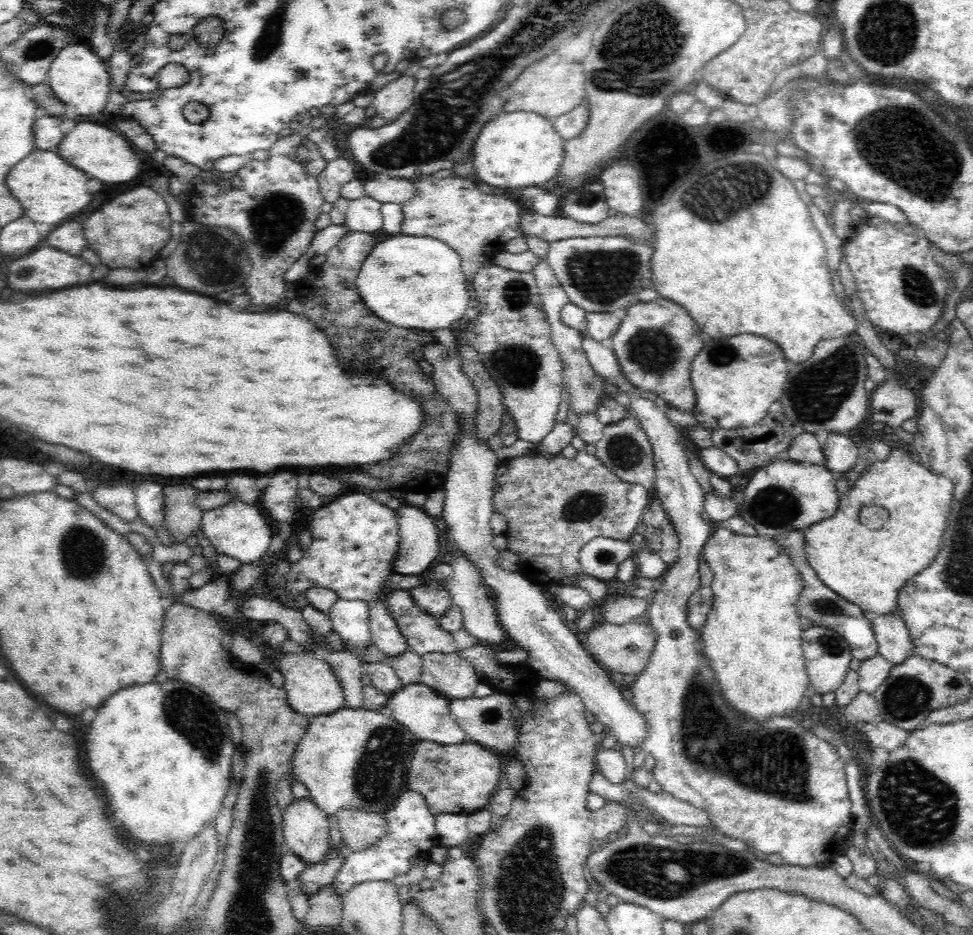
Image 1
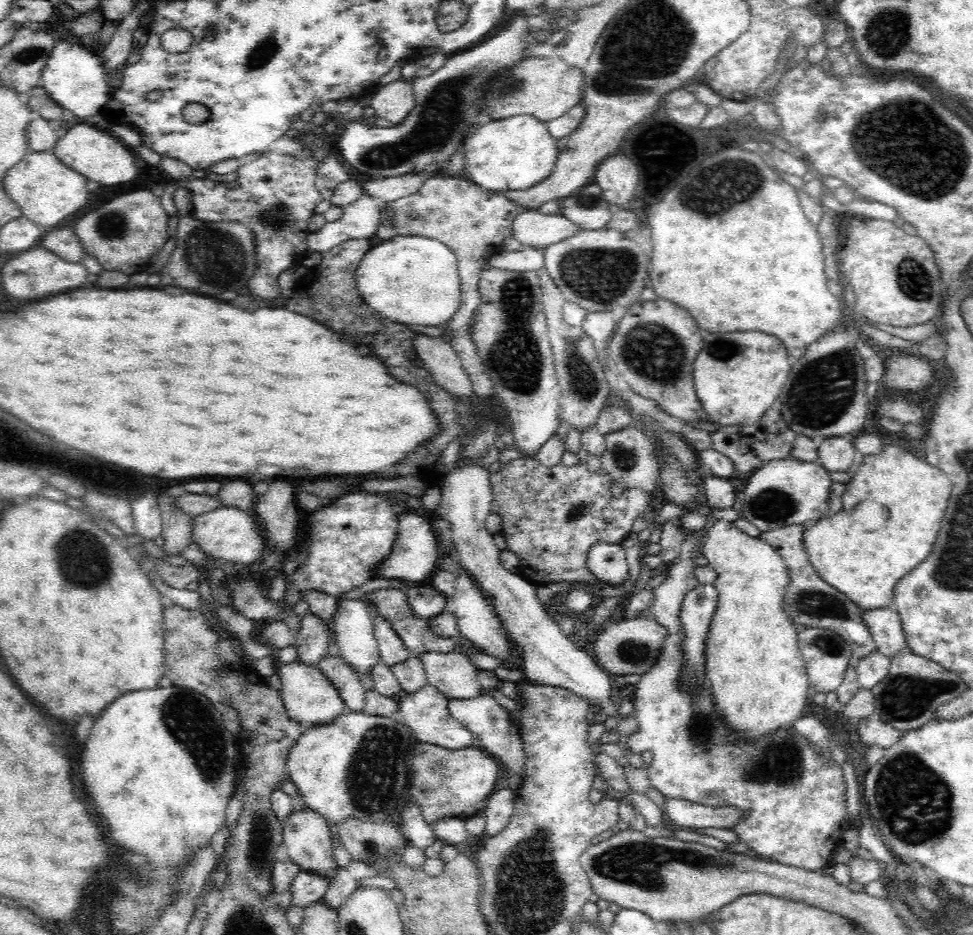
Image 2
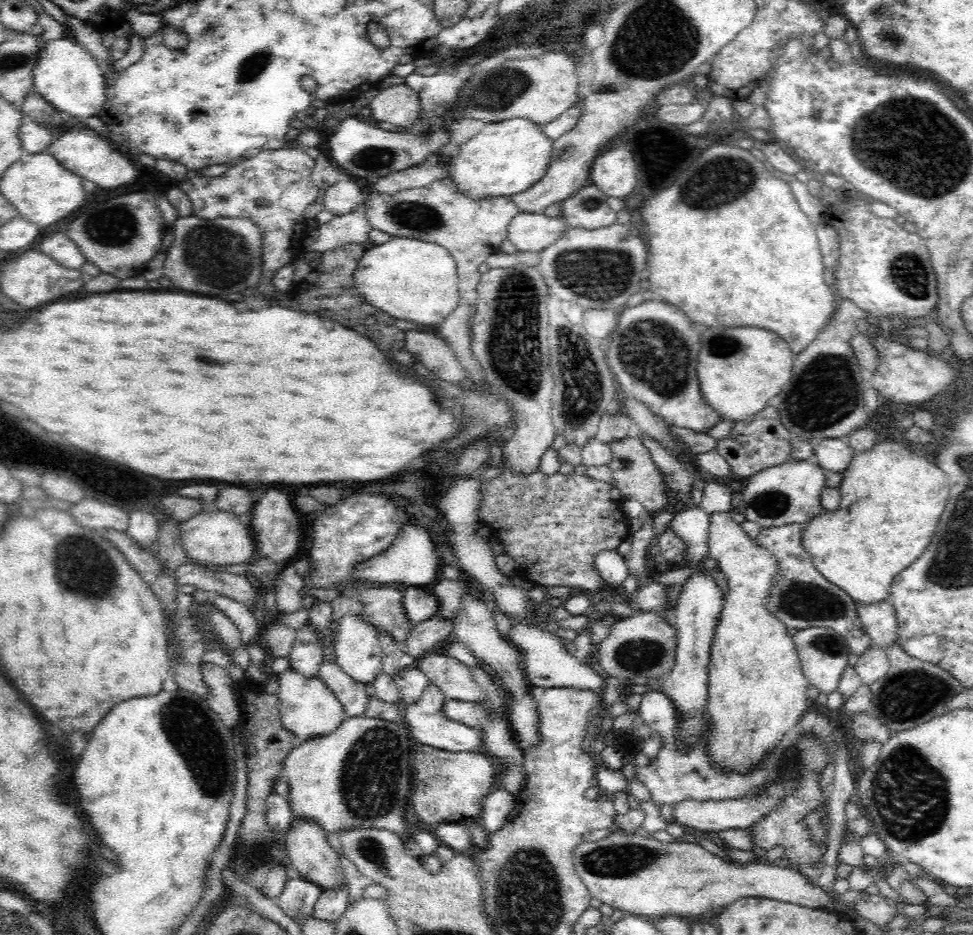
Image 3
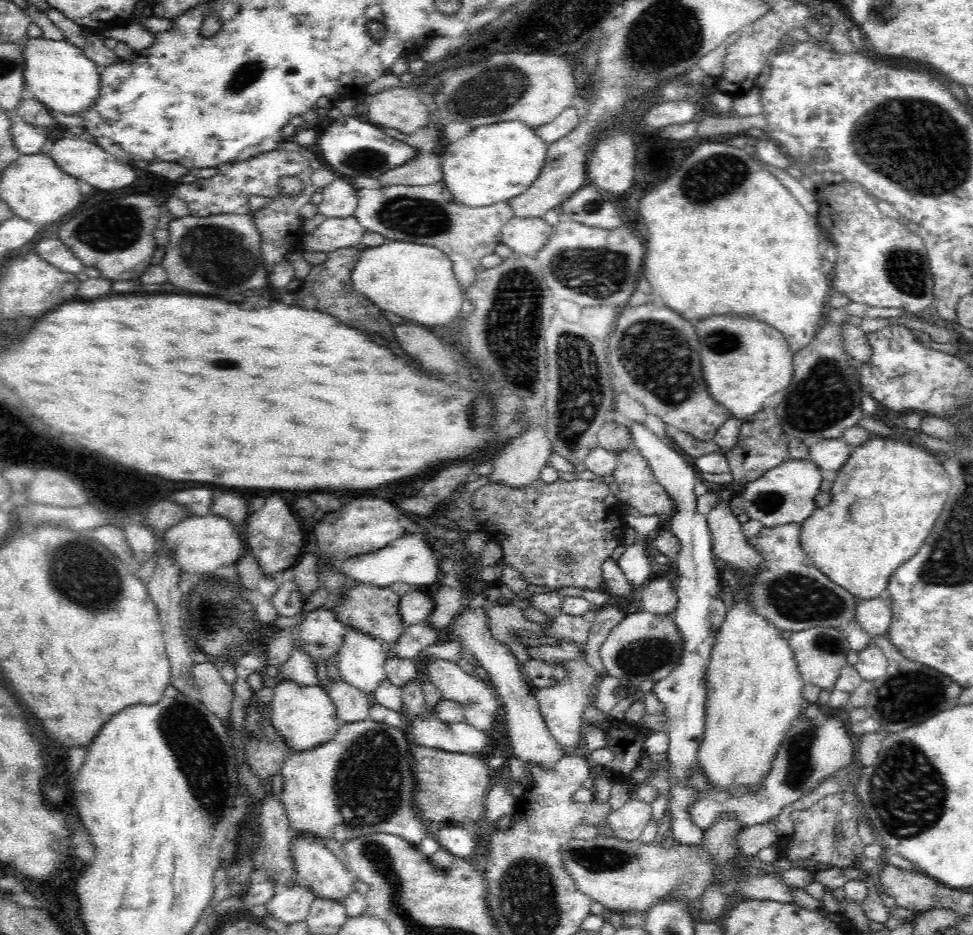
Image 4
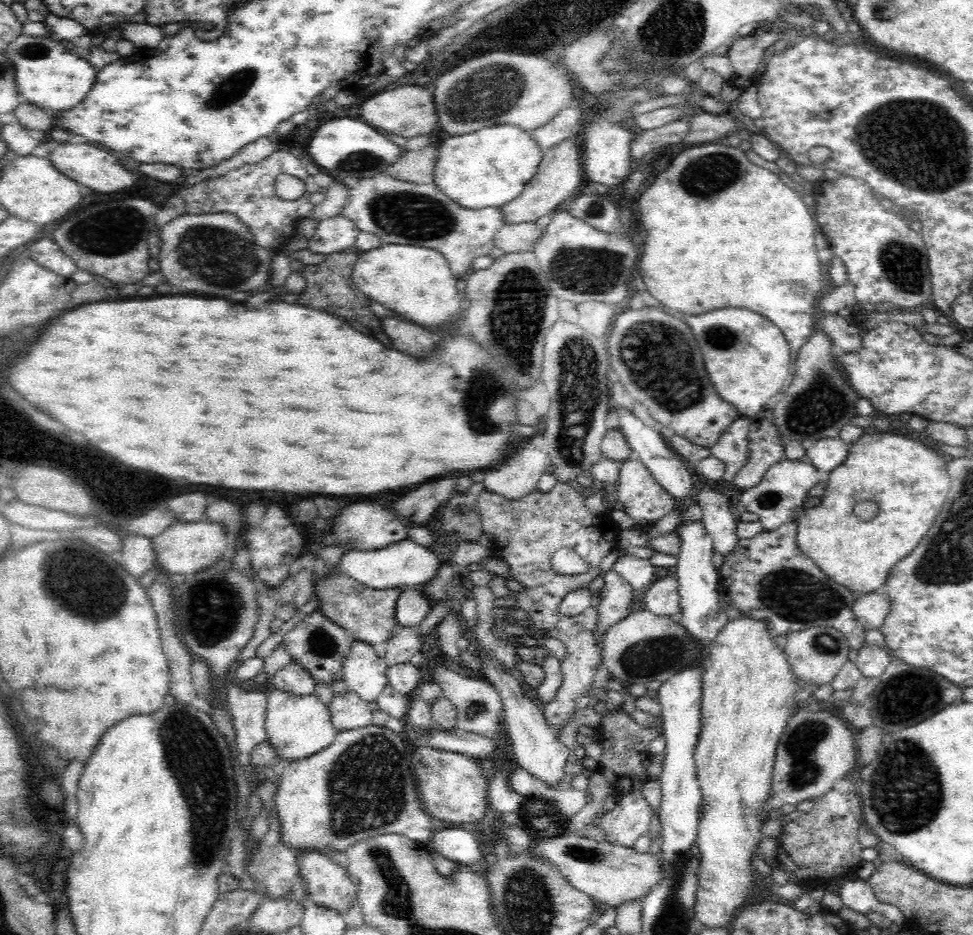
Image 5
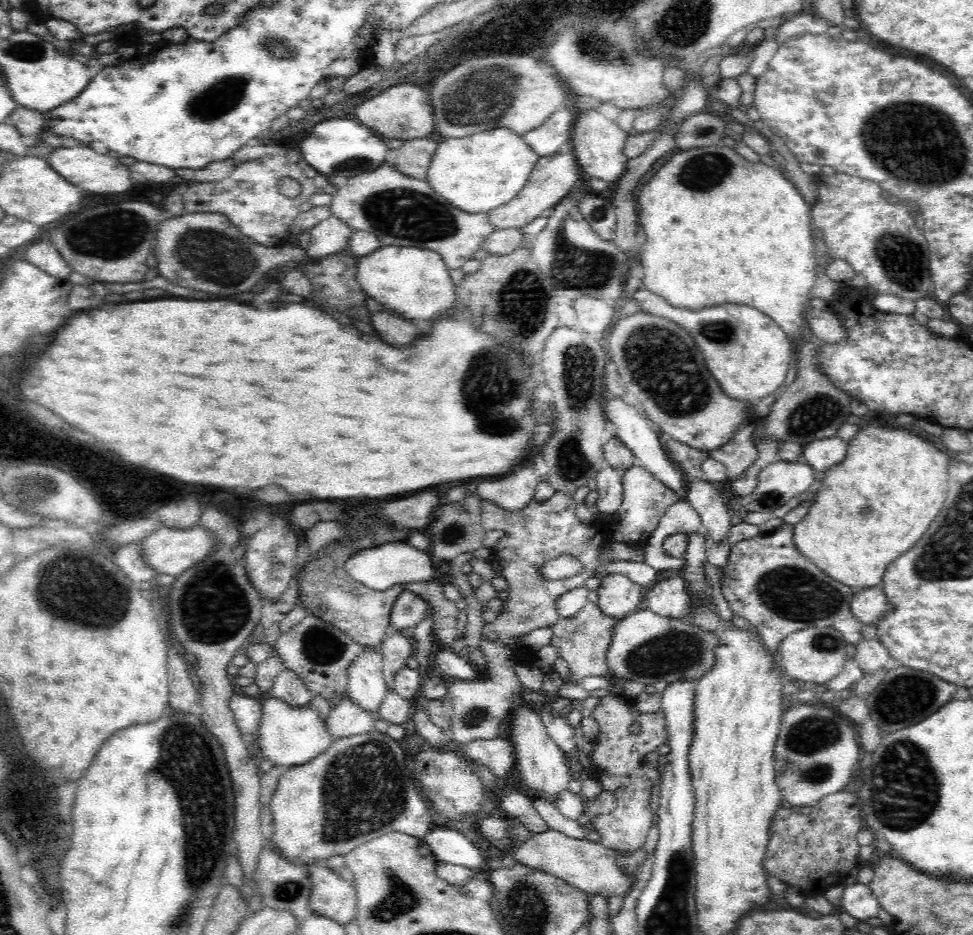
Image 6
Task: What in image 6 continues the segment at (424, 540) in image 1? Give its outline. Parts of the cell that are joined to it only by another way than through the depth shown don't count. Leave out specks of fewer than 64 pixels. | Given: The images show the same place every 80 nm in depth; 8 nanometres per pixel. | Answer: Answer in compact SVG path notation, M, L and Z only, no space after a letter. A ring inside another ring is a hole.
M404 540L358 550L356 554L352 554L346 560L346 573L367 588L388 590L388 588L398 584L406 586L414 582L432 581L434 566L431 554L428 551L418 550Z

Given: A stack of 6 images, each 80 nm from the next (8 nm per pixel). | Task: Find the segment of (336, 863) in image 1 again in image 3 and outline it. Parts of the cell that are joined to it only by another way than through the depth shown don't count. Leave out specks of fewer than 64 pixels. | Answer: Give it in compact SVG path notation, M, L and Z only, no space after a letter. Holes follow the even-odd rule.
M292 869L277 903L290 918L304 919L312 915L323 891L314 881L302 878L300 873Z

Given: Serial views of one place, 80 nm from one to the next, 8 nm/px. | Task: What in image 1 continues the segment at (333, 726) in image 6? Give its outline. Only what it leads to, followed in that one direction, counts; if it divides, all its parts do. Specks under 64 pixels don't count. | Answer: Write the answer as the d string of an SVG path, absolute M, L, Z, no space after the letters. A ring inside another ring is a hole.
M334 651L325 653L326 661L330 663L330 667L332 667L332 671L338 675L338 679L340 679L340 683L343 686L343 692L345 695L346 706L353 709L363 708L363 700L364 696L362 692L365 688L364 684L362 684L362 661L360 661L360 657L356 657L356 655L352 655L350 651Z

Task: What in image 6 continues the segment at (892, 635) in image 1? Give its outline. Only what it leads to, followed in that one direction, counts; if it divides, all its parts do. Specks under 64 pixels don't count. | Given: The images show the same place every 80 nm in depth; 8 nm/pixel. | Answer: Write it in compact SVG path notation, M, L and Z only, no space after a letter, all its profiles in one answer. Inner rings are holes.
M882 584L857 591L850 606L851 612L864 625L876 625L878 620L890 610Z

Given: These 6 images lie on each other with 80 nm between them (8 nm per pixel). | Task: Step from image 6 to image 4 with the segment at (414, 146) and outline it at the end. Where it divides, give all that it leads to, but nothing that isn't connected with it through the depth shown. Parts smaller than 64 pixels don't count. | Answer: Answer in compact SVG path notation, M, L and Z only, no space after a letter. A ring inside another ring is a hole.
M419 153L378 177L381 186L426 186L442 181L442 156Z

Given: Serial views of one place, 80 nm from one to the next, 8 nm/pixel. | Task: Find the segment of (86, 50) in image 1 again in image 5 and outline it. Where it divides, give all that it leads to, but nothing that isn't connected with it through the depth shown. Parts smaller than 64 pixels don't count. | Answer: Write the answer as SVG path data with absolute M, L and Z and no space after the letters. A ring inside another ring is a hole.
M20 34L4 48L14 63L15 78L22 101L34 104L47 113L66 112L81 104L97 82L97 72L90 61L80 57L72 47L50 37Z

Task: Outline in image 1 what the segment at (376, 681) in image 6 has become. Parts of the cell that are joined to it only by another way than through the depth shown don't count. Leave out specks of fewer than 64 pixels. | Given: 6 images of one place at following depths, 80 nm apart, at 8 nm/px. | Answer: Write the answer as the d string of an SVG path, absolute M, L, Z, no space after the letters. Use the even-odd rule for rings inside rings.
M339 599L328 615L333 631L340 635L343 645L363 662L363 652L373 643L370 633L369 606L360 600Z

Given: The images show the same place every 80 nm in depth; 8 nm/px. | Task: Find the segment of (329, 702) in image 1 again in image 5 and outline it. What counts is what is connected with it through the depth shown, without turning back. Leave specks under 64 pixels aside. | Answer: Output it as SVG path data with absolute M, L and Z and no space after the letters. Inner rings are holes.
M272 690L266 701L266 736L276 749L278 760L290 762L312 756L330 746L339 733L332 723L329 706L318 698L318 694L297 696L284 690Z

